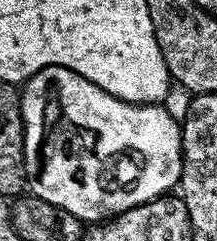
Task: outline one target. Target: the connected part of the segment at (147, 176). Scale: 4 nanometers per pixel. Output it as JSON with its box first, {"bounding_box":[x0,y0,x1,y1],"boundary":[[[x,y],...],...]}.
{"bounding_box":[20,67,181,225],"boundary":[[[44,67],[41,71],[36,71],[34,75],[30,75],[25,80],[23,86],[20,88],[21,92],[21,116],[23,117],[23,125],[25,126],[25,177],[27,180],[27,187],[32,194],[39,196],[43,201],[51,201],[51,205],[59,205],[59,209],[67,209],[67,213],[71,213],[75,218],[80,219],[82,224],[97,225],[102,221],[108,221],[115,215],[122,215],[127,209],[135,209],[144,203],[150,203],[153,199],[159,199],[166,194],[170,189],[176,188],[180,181],[181,175],[181,124],[175,118],[172,119],[167,112],[164,111],[164,106],[154,105],[152,103],[128,103],[119,97],[115,97],[111,93],[107,93],[103,89],[99,89],[99,85],[95,85],[91,81],[87,81],[87,77],[83,77],[79,73],[75,73],[66,67]]]}

